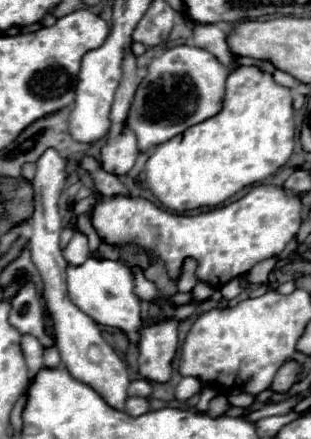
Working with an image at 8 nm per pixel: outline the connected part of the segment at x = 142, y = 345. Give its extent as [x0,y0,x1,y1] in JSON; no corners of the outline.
[138,321,178,383]

